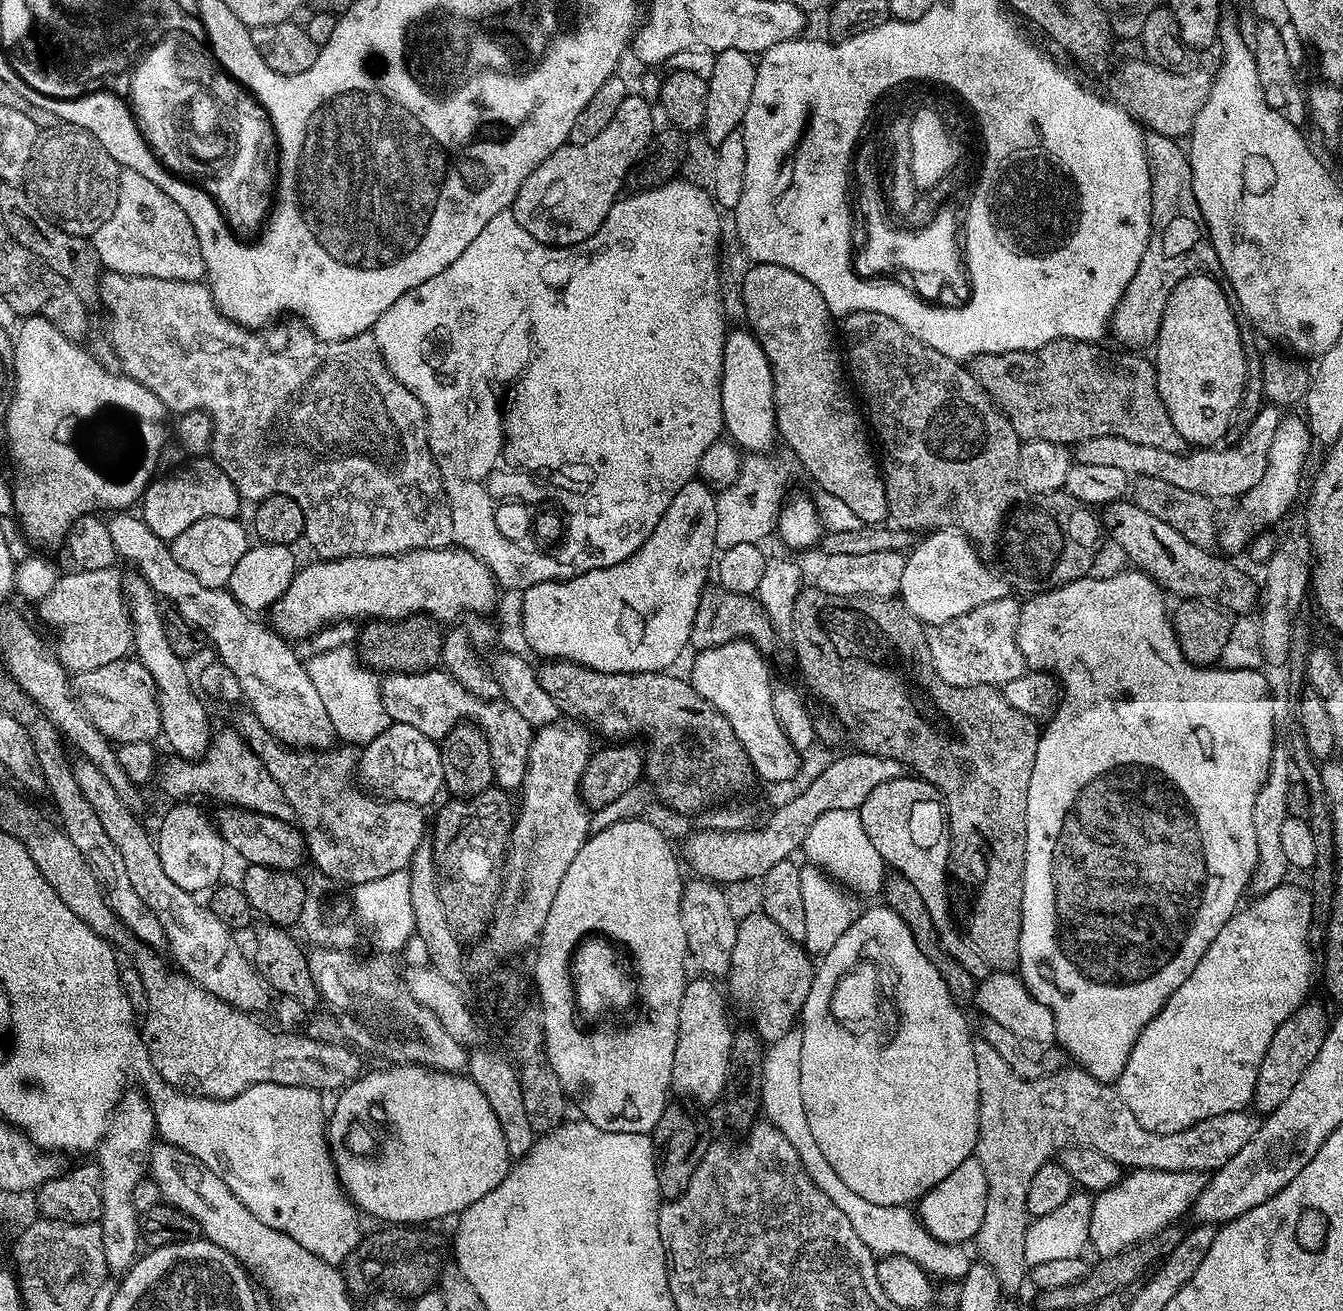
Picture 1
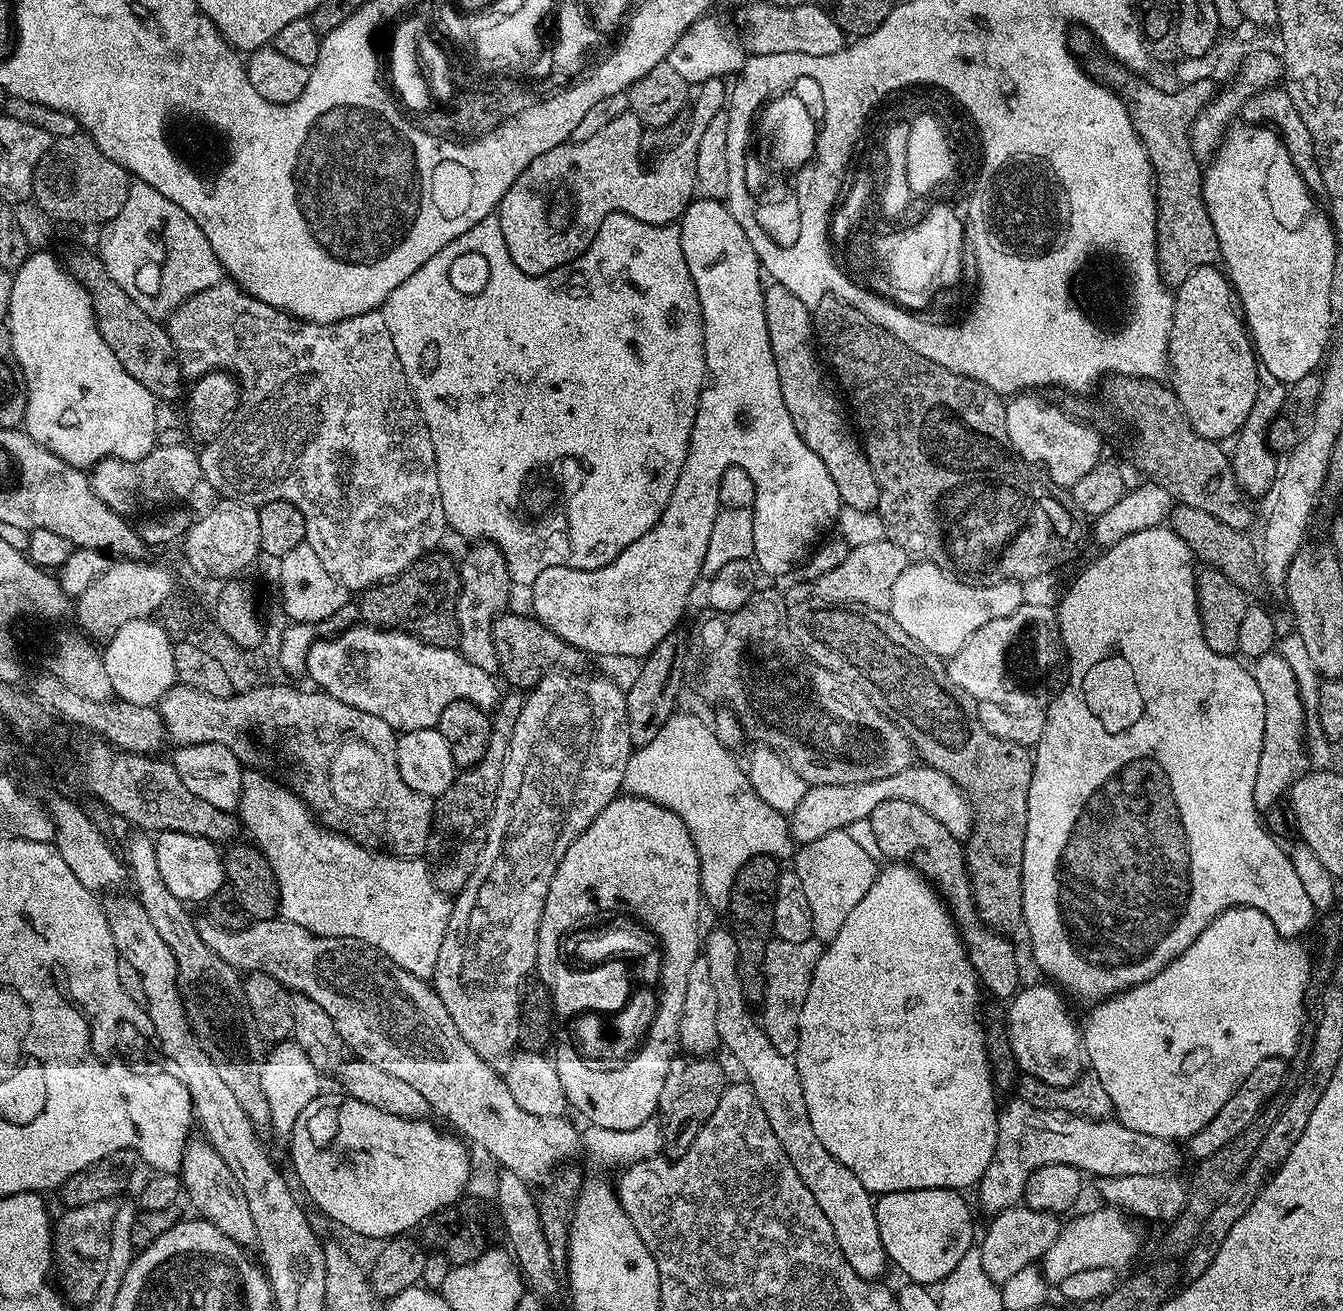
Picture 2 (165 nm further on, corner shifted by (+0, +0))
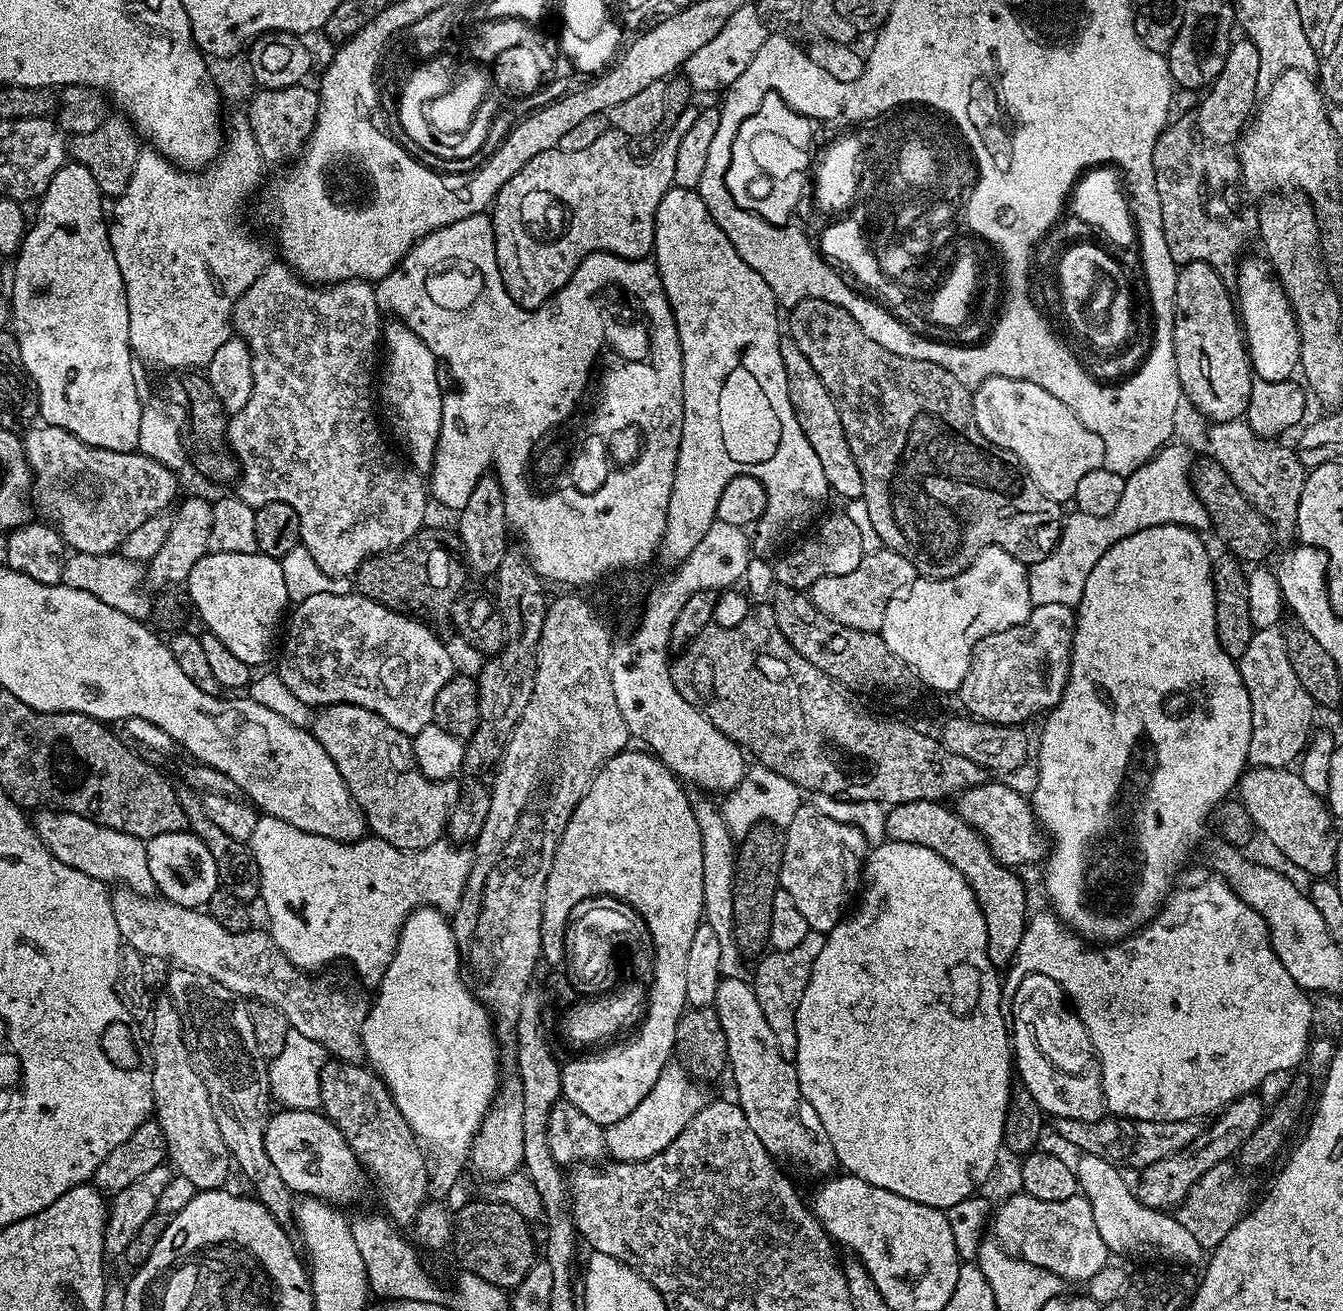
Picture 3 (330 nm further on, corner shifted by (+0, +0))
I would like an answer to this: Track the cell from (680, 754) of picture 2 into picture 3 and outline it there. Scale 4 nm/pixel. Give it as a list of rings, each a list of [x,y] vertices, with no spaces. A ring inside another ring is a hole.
[[[698,798],[692,800],[694,818],[698,818],[698,830],[702,834],[703,923],[714,929],[718,938],[718,947],[722,949],[721,977],[740,976],[743,973],[745,961],[734,942],[734,878],[736,877],[738,844],[726,826],[723,811],[718,807],[717,801],[715,804],[712,801],[715,799],[704,799],[708,800],[698,800]]]

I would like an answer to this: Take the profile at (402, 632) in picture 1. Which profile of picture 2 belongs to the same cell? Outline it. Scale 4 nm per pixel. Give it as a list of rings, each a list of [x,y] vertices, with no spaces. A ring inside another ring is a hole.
[[[440,550],[430,552],[393,580],[363,589],[359,593],[359,619],[373,628],[405,632],[430,646],[456,648],[459,624],[455,617],[455,602],[460,590],[460,570],[456,560],[452,561],[442,553]]]

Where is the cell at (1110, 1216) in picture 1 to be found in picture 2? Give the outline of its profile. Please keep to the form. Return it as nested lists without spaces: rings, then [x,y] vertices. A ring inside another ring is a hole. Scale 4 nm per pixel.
[[[1111,1206],[1099,1207],[1081,1216],[1073,1215],[1073,1220],[1063,1225],[1054,1246],[1050,1246],[1050,1250],[1046,1250],[1042,1257],[1045,1281],[1058,1282],[1082,1270],[1098,1270],[1098,1266],[1120,1270],[1123,1264],[1131,1262],[1132,1255],[1140,1248],[1139,1234],[1123,1220],[1125,1217],[1117,1209]]]

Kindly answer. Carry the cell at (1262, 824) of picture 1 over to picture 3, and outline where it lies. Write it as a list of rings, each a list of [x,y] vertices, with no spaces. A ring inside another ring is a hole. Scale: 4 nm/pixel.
[[[1279,627],[1257,628],[1246,646],[1246,654],[1238,661],[1240,677],[1250,694],[1252,707],[1252,733],[1248,763],[1266,768],[1287,768],[1295,765],[1307,748],[1314,731],[1312,711],[1314,705],[1306,686],[1298,682],[1294,666],[1290,666],[1285,633]]]

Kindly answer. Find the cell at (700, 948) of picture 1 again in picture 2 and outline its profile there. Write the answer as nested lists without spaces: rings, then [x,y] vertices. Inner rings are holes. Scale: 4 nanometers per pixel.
[[[727,927],[716,928],[709,936],[707,933],[703,937],[702,958],[706,962],[706,966],[710,966],[710,982],[714,982],[714,994],[718,997],[718,1034],[721,1045],[725,1049],[728,1047],[729,1054],[740,1063],[740,1068],[744,1071],[745,1076],[743,1079],[748,1087],[754,1090],[762,1110],[766,1110],[766,1118],[770,1118],[770,1130],[774,1130],[778,1142],[782,1142],[782,1150],[786,1150],[786,1158],[790,1158],[794,1170],[798,1170],[798,1178],[802,1178],[802,1182],[806,1182],[806,1190],[810,1190],[810,1194],[814,1194],[814,1202],[818,1202],[818,1206],[822,1206],[822,1214],[826,1214],[830,1226],[834,1226],[834,1238],[838,1242],[846,1262],[850,1262],[852,1269],[862,1279],[879,1281],[880,1275],[884,1272],[884,1264],[889,1263],[889,1258],[884,1253],[882,1238],[878,1234],[878,1218],[873,1193],[868,1192],[866,1186],[862,1186],[862,1182],[858,1182],[858,1178],[854,1178],[854,1174],[850,1170],[846,1170],[846,1166],[842,1166],[842,1162],[838,1162],[838,1158],[834,1158],[834,1154],[830,1154],[830,1150],[826,1150],[826,1146],[822,1146],[822,1142],[818,1142],[818,1138],[814,1134],[814,1126],[810,1126],[810,1114],[806,1110],[806,1098],[802,1094],[802,1082],[796,1069],[795,1059],[774,1050],[774,1046],[768,1041],[761,1021],[755,1020],[748,1013],[750,1000],[744,995],[742,978],[738,974],[738,942]]]

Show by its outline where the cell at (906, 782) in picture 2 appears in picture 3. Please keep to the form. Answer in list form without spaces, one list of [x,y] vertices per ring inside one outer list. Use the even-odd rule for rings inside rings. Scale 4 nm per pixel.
[[[989,782],[961,792],[955,797],[954,811],[988,841],[994,858],[1000,863],[1017,866],[1016,864],[1036,864],[1039,860],[1041,863],[1045,859],[1050,844],[1049,837],[1036,819],[1029,797],[1025,793],[1023,796],[1022,793],[1015,792],[1010,785]]]

